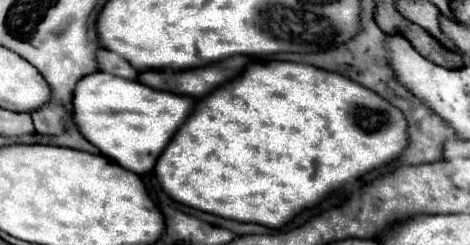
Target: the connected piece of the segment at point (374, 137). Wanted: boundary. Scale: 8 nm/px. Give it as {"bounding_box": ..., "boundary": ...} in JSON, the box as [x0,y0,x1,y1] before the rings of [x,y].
{"bounding_box":[155,63,407,229],"boundary":[[[249,63],[239,77],[195,103],[191,117],[161,153],[155,177],[177,203],[225,219],[279,229],[333,189],[393,161],[405,145],[407,121],[403,113],[363,85],[303,63]]]}

